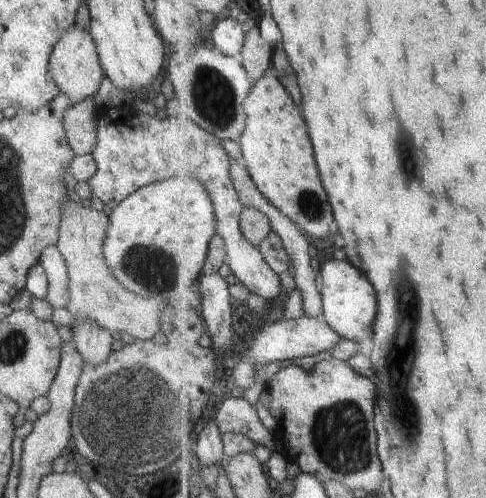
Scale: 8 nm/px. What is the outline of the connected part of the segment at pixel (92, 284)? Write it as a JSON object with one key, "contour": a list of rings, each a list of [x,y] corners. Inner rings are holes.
{"contour":[[[69,198],[62,207],[62,213],[64,215],[60,221],[60,235],[56,247],[66,261],[70,295],[70,303],[66,305],[66,309],[72,317],[68,325],[69,330],[72,331],[78,319],[88,319],[98,323],[102,329],[106,329],[115,337],[127,333],[134,339],[154,339],[160,331],[160,312],[165,309],[168,299],[136,295],[134,291],[121,287],[120,281],[112,275],[102,255],[104,237],[110,223],[109,217],[102,211],[86,209],[84,205]]]}

